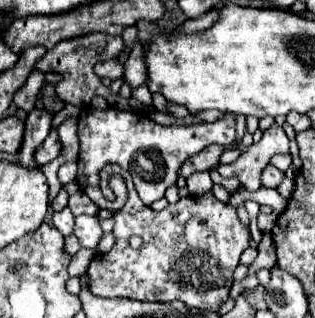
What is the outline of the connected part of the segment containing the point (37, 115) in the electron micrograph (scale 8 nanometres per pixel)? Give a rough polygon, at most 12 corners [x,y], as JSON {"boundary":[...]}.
{"boundary":[[32,110],[26,118],[20,164],[40,168],[34,162],[36,148],[50,132],[52,114]]}

